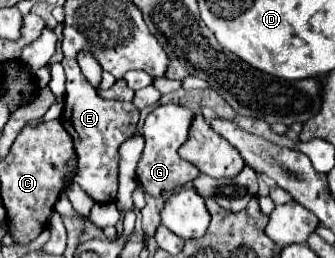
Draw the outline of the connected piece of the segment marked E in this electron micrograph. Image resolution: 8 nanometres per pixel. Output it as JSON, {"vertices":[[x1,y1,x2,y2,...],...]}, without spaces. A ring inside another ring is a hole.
{"vertices":[[62,59,66,71,66,101,62,113,62,125,74,139,78,153,78,171,74,181,98,203,110,203,116,199,118,189,118,145,136,133,138,109,134,103,120,103,102,99,88,79,82,75,76,59]]}

